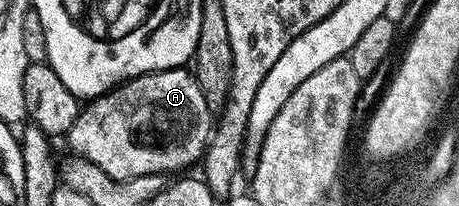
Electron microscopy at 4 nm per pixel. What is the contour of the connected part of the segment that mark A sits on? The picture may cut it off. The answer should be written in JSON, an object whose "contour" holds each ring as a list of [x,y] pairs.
{"contour":[[[175,67],[165,71],[151,71],[120,84],[113,91],[99,95],[85,102],[80,108],[74,125],[70,125],[66,142],[68,151],[80,155],[86,161],[98,165],[105,173],[115,179],[142,177],[146,173],[168,175],[180,171],[191,163],[199,164],[208,148],[208,140],[214,130],[214,112],[206,105],[202,95],[200,80],[184,67]]]}

